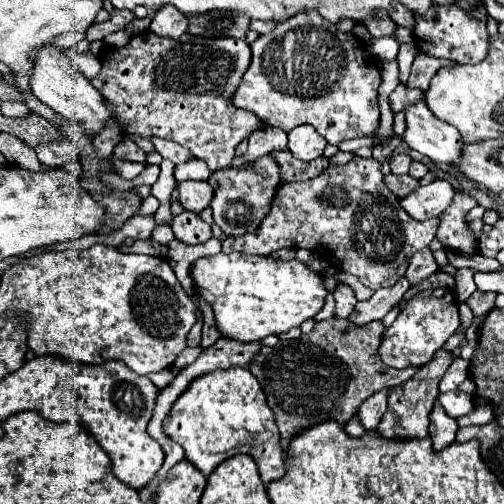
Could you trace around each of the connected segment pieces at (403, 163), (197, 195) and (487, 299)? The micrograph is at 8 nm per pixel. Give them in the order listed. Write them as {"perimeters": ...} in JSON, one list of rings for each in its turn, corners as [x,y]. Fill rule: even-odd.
{"perimeters":[[[[395,154],[393,158],[391,158],[391,172],[393,174],[407,174],[409,172],[409,166],[411,166],[411,156],[409,154]]],[[[187,180],[179,184],[179,202],[183,204],[185,210],[201,212],[211,204],[211,200],[213,200],[213,188],[209,186],[209,182]]],[[[477,290],[477,292],[471,294],[471,298],[467,300],[467,304],[471,306],[473,314],[479,316],[479,314],[487,314],[489,310],[495,308],[495,298],[497,298],[495,292],[479,292]]]]}

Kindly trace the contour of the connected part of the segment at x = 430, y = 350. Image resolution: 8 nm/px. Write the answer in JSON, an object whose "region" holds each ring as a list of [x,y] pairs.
{"region":[[[439,288],[439,290],[419,292],[407,300],[397,320],[391,324],[391,328],[387,328],[383,342],[379,346],[381,360],[391,368],[425,366],[457,328],[459,328],[457,298],[451,290]]]}

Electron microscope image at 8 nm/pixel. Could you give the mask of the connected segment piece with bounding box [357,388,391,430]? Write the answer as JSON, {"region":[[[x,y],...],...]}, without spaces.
{"region":[[[381,390],[377,394],[373,394],[373,398],[367,398],[363,404],[361,404],[361,410],[357,412],[365,430],[373,430],[379,426],[385,410],[387,410],[387,396],[389,396],[389,390]]]}

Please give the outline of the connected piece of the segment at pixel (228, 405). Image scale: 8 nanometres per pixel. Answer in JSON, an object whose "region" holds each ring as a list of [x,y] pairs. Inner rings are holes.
{"region":[[[233,366],[195,378],[173,402],[171,412],[163,422],[163,430],[171,440],[183,446],[185,458],[205,476],[235,454],[249,454],[257,462],[265,484],[285,476],[285,456],[275,416],[265,402],[257,378],[253,378],[247,368]]]}

